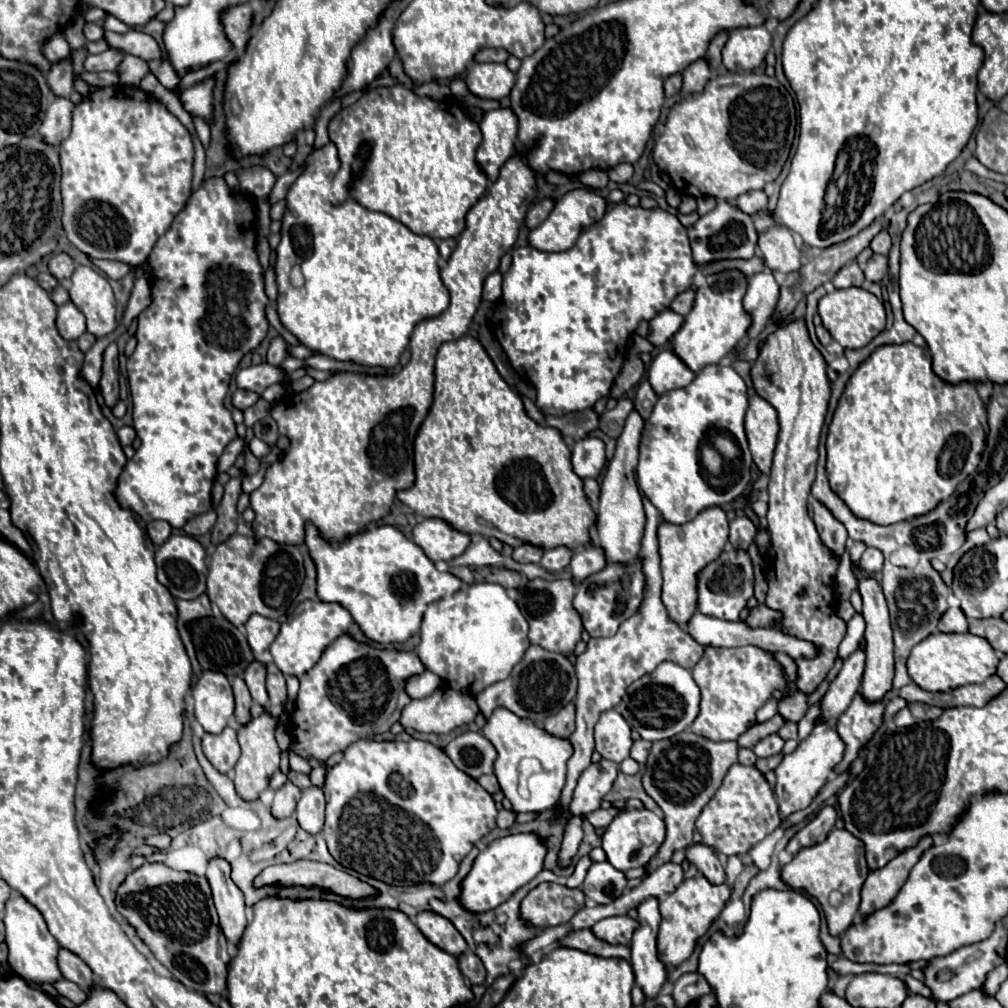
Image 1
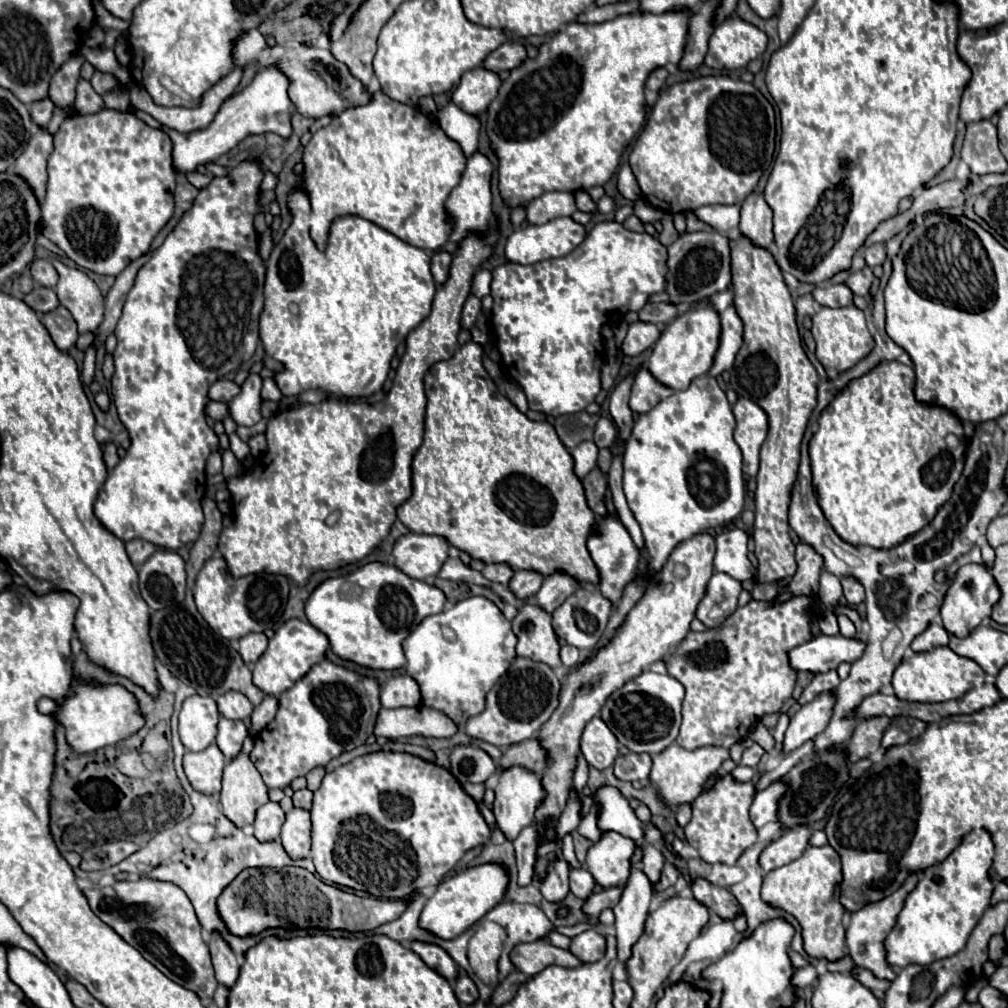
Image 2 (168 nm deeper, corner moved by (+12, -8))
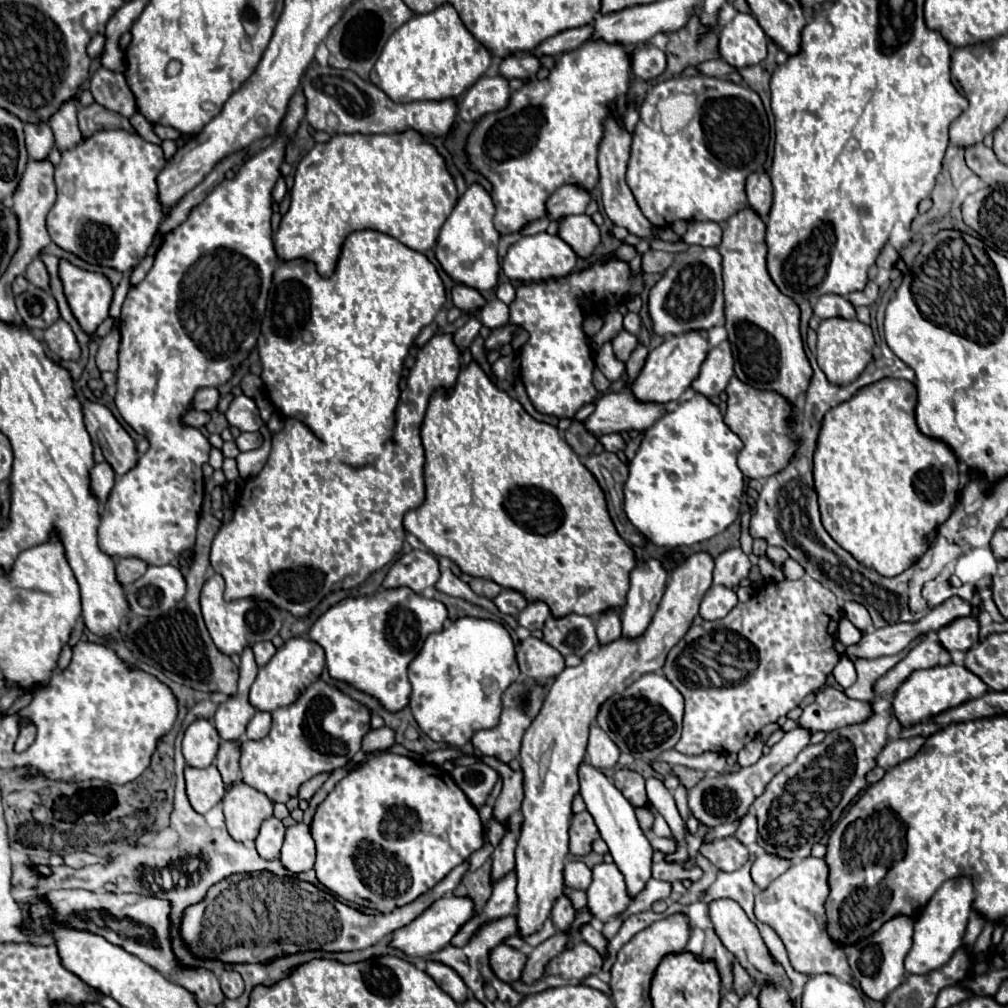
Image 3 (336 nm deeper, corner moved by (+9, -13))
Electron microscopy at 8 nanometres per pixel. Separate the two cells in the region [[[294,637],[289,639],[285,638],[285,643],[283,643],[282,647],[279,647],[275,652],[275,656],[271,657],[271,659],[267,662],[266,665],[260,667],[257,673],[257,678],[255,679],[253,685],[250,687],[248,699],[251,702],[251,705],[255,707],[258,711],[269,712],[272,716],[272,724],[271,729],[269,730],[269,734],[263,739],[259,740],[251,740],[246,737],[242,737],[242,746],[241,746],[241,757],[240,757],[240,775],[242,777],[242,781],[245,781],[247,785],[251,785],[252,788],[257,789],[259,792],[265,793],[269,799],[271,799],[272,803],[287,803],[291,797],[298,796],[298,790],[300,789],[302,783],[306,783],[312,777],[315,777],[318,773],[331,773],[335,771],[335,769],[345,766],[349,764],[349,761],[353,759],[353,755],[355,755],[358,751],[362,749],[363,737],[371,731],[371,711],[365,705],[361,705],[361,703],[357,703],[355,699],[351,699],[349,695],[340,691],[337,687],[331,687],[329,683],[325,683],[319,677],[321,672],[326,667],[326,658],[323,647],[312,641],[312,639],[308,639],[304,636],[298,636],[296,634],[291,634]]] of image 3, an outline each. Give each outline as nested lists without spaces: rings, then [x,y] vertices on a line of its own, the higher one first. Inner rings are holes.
[[[291,634],[294,637],[285,638],[285,643],[275,652],[275,656],[260,667],[253,685],[250,687],[248,699],[258,711],[272,713],[274,709],[291,705],[301,693],[318,681],[321,672],[326,667],[326,658],[323,647],[304,636]]]
[[[321,679],[311,683],[294,703],[274,709],[270,715],[272,724],[266,737],[259,740],[242,737],[239,763],[242,781],[265,793],[274,804],[287,803],[291,797],[298,796],[302,783],[306,783],[318,773],[330,774],[349,764],[353,755],[362,749],[363,737],[371,731],[371,711]]]

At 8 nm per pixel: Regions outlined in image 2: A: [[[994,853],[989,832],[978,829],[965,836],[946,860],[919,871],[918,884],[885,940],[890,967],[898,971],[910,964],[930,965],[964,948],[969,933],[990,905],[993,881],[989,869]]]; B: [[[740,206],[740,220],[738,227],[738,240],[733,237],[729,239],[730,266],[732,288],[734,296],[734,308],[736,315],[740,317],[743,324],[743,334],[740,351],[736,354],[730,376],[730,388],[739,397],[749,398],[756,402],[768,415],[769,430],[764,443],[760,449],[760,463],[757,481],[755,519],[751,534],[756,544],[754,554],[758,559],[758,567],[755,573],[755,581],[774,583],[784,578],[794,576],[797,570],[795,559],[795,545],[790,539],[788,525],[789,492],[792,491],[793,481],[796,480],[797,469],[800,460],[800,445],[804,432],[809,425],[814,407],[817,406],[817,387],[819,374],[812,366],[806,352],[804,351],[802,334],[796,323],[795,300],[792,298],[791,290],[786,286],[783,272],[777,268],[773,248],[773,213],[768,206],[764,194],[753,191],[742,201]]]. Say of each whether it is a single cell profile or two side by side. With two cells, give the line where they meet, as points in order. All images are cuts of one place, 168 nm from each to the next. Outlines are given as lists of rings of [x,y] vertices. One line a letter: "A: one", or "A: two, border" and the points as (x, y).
A: one
B: two, border (738, 234), (746, 235), (762, 247), (771, 249)

